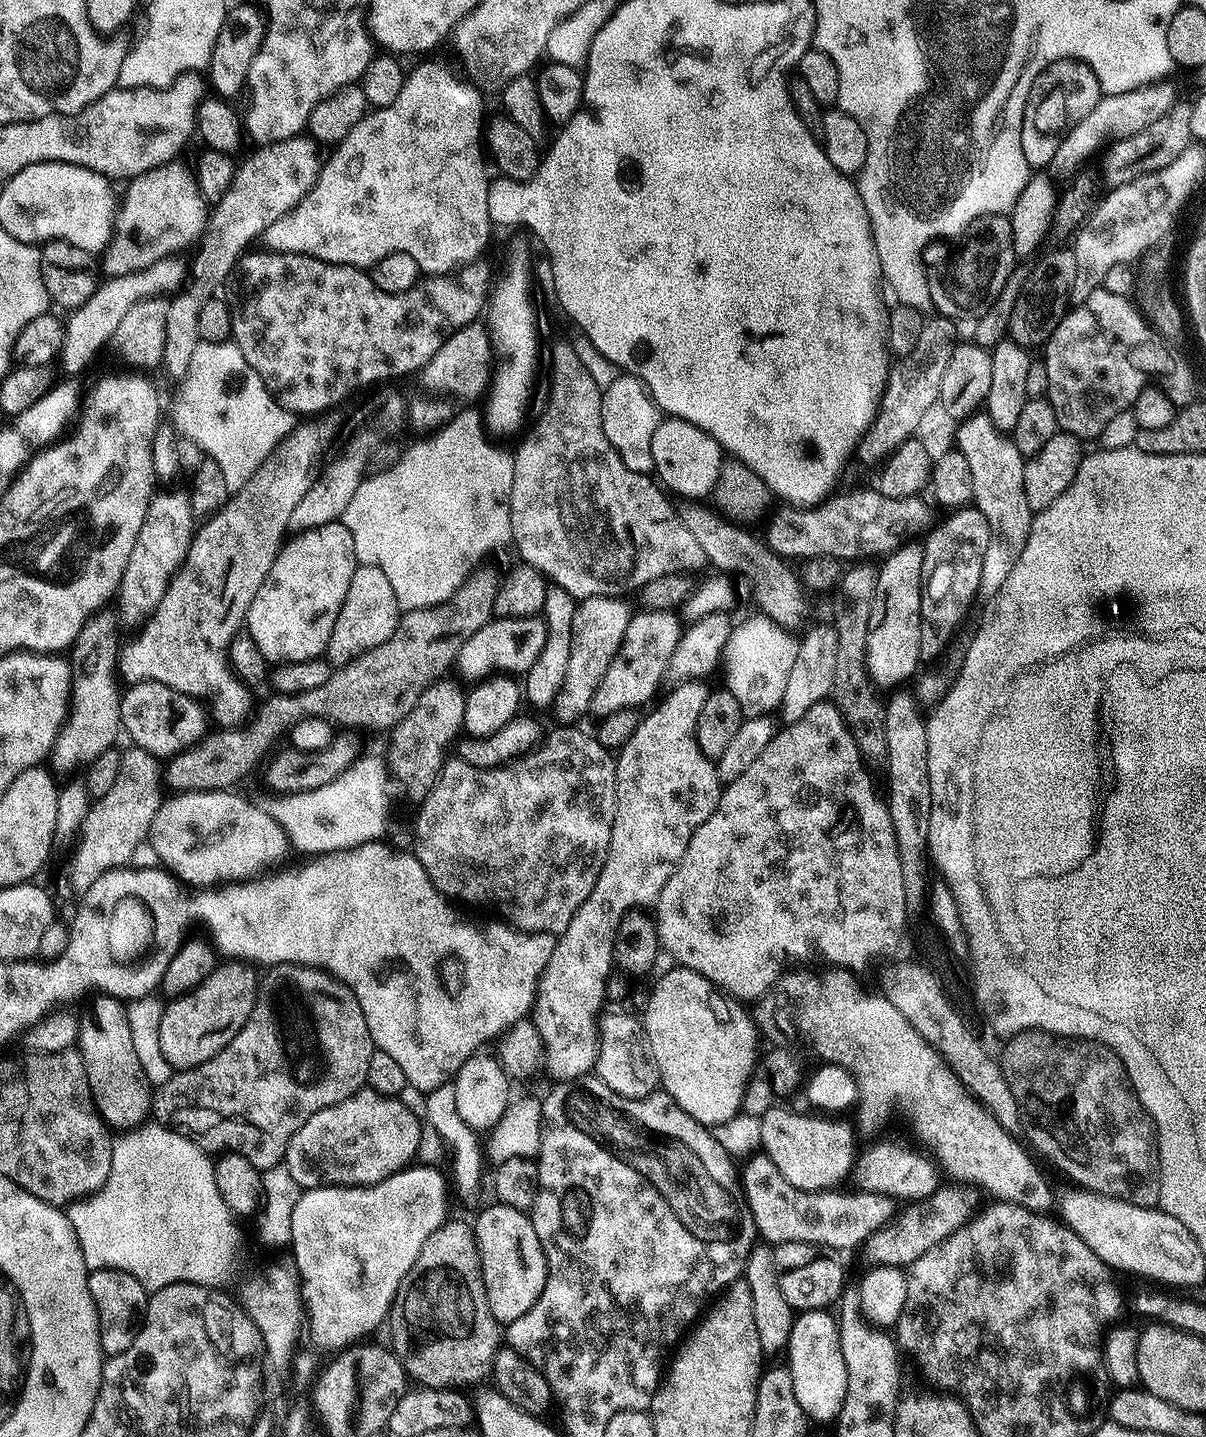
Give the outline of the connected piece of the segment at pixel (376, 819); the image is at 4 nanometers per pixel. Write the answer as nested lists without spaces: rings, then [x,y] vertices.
[[[357,755],[356,761],[334,782],[294,796],[281,796],[270,808],[287,833],[293,849],[308,854],[345,852],[347,848],[380,840],[388,828],[392,796],[388,793],[390,768],[385,757]]]

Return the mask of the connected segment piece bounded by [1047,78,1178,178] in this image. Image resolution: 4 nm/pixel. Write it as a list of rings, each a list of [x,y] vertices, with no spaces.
[[[1171,79],[1153,80],[1150,84],[1143,84],[1140,88],[1126,90],[1126,94],[1114,94],[1113,96],[1101,95],[1100,101],[1082,118],[1082,122],[1073,126],[1071,131],[1064,136],[1054,150],[1054,158],[1047,166],[1047,171],[1053,177],[1071,177],[1076,167],[1088,158],[1099,153],[1109,142],[1124,140],[1128,136],[1138,134],[1138,130],[1144,129],[1144,124],[1153,124],[1162,118],[1170,109],[1178,103],[1176,88],[1171,84]]]

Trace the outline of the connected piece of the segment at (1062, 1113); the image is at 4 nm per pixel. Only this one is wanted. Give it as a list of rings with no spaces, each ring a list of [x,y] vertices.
[[[1020,1032],[1016,1036],[1007,1037],[1003,1041],[1004,1049],[998,1052],[998,1063],[1006,1082],[1010,1086],[1010,1094],[1014,1094],[1014,1102],[1018,1102],[1018,1114],[1020,1115],[1020,1126],[1022,1136],[1025,1136],[1054,1167],[1060,1172],[1065,1172],[1076,1184],[1081,1184],[1081,1189],[1095,1192],[1097,1196],[1109,1196],[1115,1200],[1142,1206],[1143,1208],[1154,1208],[1159,1205],[1159,1146],[1157,1144],[1156,1127],[1152,1118],[1144,1111],[1144,1108],[1132,1091],[1128,1080],[1127,1070],[1118,1058],[1118,1054],[1107,1046],[1092,1040],[1076,1040],[1072,1036],[1056,1036],[1052,1032]]]

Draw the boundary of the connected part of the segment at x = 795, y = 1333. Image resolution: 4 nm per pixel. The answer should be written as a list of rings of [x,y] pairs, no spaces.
[[[828,1310],[800,1312],[792,1321],[790,1338],[786,1349],[786,1367],[790,1378],[794,1378],[794,1395],[798,1398],[798,1406],[802,1406],[804,1415],[809,1421],[835,1421],[842,1410],[842,1402],[846,1398],[846,1358],[842,1358],[840,1345],[840,1328],[836,1325],[835,1315]]]

